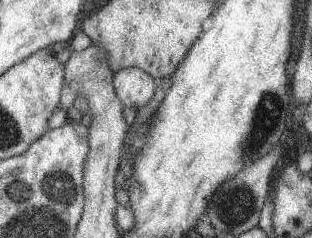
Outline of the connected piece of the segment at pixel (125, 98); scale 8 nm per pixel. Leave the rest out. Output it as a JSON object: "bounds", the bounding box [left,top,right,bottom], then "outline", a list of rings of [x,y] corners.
{"bounds":[112,67,156,110],"outline":[[[129,67],[115,71],[112,84],[121,104],[137,110],[151,100],[155,92],[156,80],[139,68]]]}

